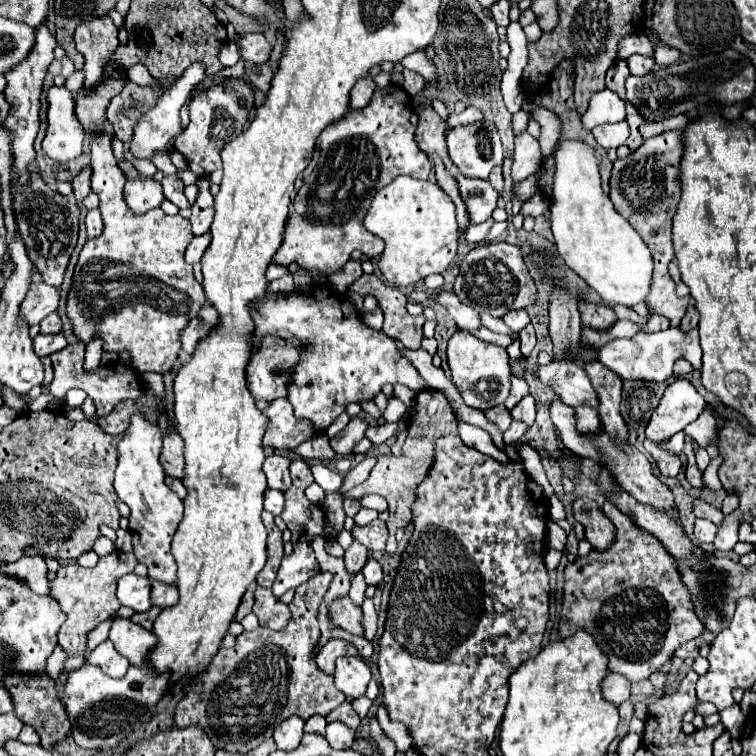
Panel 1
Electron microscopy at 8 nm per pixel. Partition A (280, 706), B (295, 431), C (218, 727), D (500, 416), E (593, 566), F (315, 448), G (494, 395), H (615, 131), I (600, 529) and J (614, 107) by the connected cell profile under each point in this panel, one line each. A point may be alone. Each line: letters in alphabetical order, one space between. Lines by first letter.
A C
B
D
E
F
G
H
I
J

